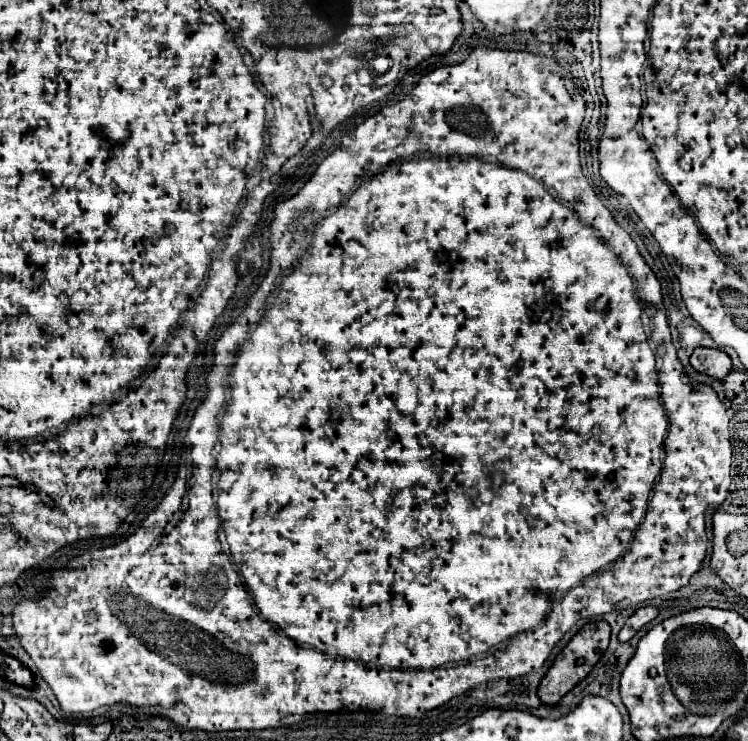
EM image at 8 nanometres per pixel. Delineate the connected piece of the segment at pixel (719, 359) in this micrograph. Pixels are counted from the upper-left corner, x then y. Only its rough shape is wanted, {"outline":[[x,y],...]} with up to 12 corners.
{"outline":[[696,348],[690,364],[698,372],[722,380],[732,368],[728,354]]}

